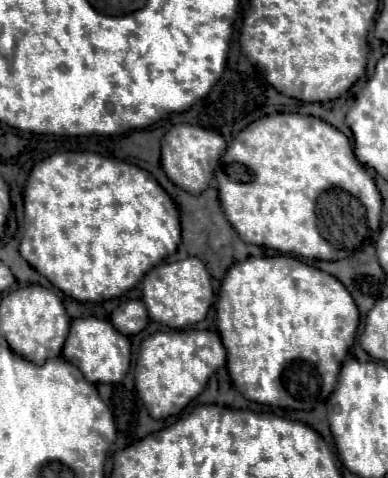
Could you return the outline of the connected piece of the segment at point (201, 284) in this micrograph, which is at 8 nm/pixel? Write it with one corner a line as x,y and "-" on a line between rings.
186,258
172,264
158,264
142,280
142,300
154,322
170,328
186,328
206,318
214,290
206,266
198,258

